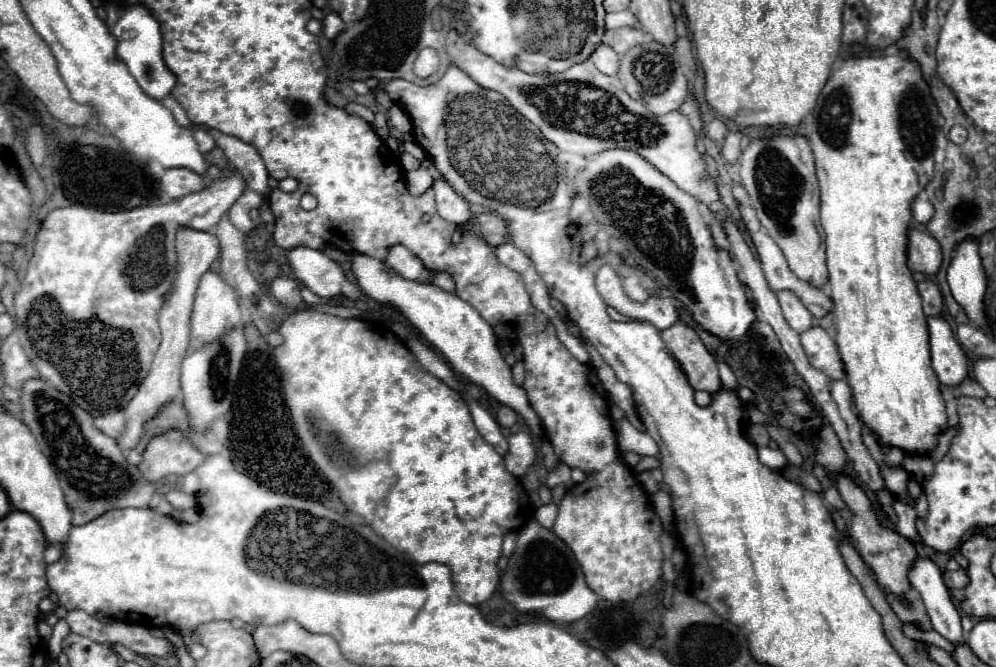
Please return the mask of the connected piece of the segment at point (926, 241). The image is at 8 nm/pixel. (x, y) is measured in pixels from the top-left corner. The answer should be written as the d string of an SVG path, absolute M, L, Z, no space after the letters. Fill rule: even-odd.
M910 227L908 229L908 269L924 275L934 275L940 269L942 251L932 235Z

